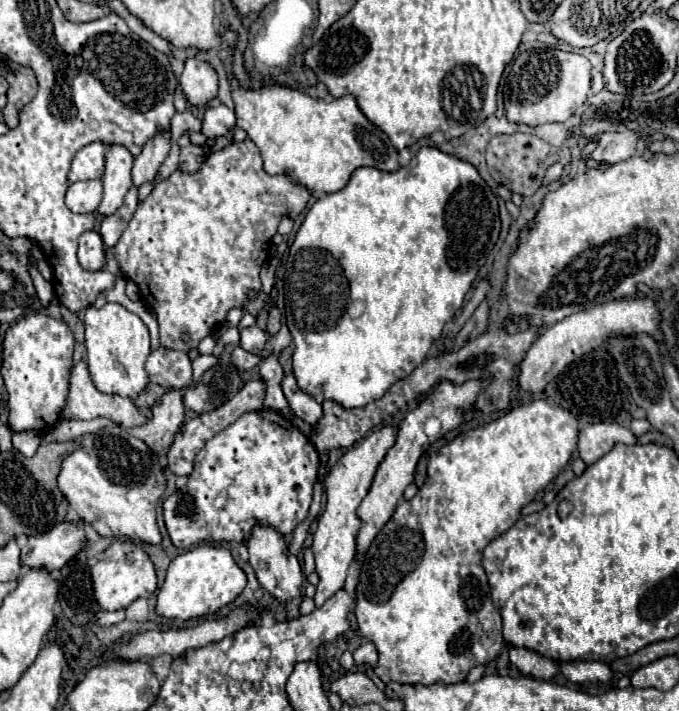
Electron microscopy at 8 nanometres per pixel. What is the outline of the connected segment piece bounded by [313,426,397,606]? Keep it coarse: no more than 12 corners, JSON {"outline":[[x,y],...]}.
{"outline":[[381,426],[323,478],[313,534],[317,606],[355,558],[355,510],[397,440]]}

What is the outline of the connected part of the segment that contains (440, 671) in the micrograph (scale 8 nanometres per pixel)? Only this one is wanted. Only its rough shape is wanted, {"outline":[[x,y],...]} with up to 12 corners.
{"outline":[[545,400],[429,456],[355,600],[387,684],[503,648],[483,548],[555,480]]}

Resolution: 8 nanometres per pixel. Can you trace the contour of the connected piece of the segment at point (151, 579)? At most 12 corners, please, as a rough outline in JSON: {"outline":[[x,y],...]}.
{"outline":[[115,540],[91,568],[103,610],[157,590],[153,562]]}

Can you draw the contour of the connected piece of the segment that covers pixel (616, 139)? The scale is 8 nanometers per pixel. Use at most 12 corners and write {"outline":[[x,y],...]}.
{"outline":[[635,132],[597,138],[597,148],[581,162],[599,168],[635,156]]}

